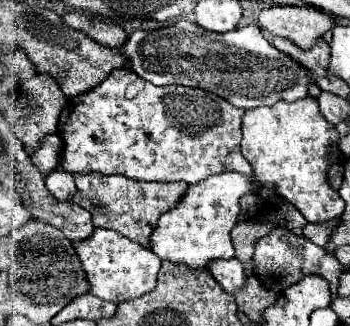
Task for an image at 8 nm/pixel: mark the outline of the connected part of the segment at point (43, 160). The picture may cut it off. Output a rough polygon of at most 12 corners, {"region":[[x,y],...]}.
{"region":[[52,134],[30,156],[46,176],[58,166],[62,140]]}

